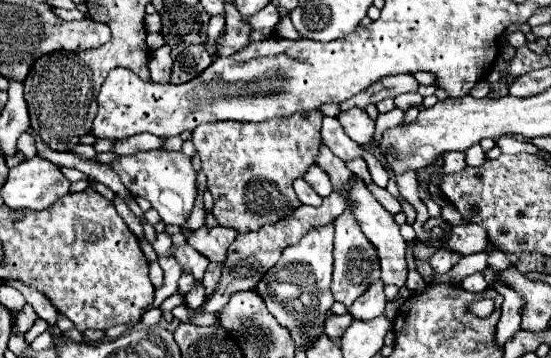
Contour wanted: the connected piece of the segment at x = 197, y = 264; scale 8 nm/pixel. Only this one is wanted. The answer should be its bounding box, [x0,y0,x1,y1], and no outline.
[171,244,209,278]

